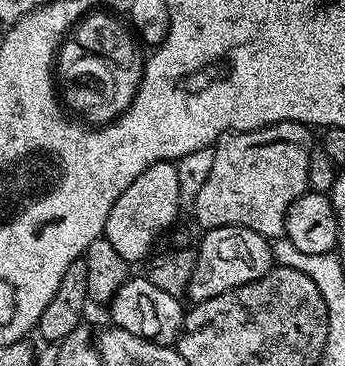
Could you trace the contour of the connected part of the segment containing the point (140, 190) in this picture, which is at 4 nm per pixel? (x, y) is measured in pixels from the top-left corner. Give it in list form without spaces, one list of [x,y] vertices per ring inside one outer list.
[[[160,161],[147,167],[147,171],[143,171],[139,179],[135,179],[135,183],[131,183],[131,187],[127,187],[119,199],[115,199],[115,207],[111,207],[111,215],[107,215],[103,236],[111,247],[115,247],[115,251],[119,251],[119,255],[123,255],[125,261],[144,262],[154,252],[153,244],[160,239],[161,232],[172,227],[181,208],[183,202],[176,164]]]

